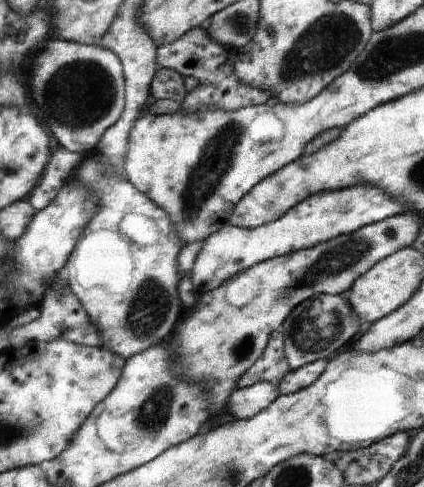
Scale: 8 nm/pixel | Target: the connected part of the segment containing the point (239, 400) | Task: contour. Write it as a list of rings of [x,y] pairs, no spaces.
[[[262,381],[246,388],[236,388],[228,396],[224,408],[238,419],[251,419],[279,398],[279,388],[268,381]]]

